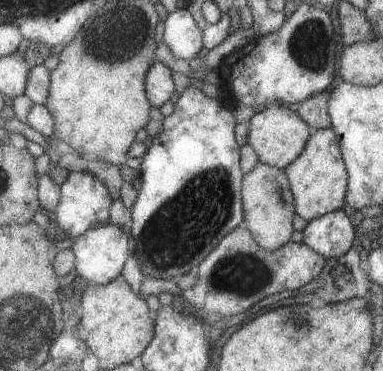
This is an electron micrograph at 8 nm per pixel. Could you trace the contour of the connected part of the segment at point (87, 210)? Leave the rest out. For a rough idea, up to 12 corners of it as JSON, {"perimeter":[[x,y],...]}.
{"perimeter":[[92,172],[61,183],[55,218],[66,237],[110,224],[114,198]]}

